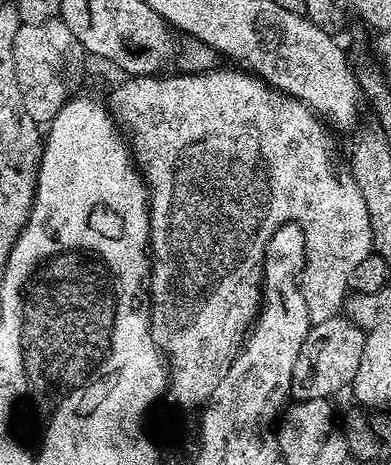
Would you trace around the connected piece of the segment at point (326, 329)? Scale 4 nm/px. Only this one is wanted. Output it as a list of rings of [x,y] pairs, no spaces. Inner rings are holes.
[[[344,315],[328,318],[311,326],[292,369],[291,398],[297,402],[334,397],[353,384],[360,367],[367,334]]]

